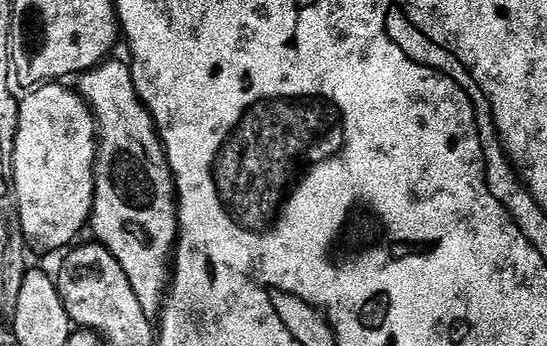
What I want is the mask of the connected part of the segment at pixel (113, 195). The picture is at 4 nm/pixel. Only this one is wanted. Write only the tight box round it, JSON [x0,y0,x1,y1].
[78,60,180,315]

